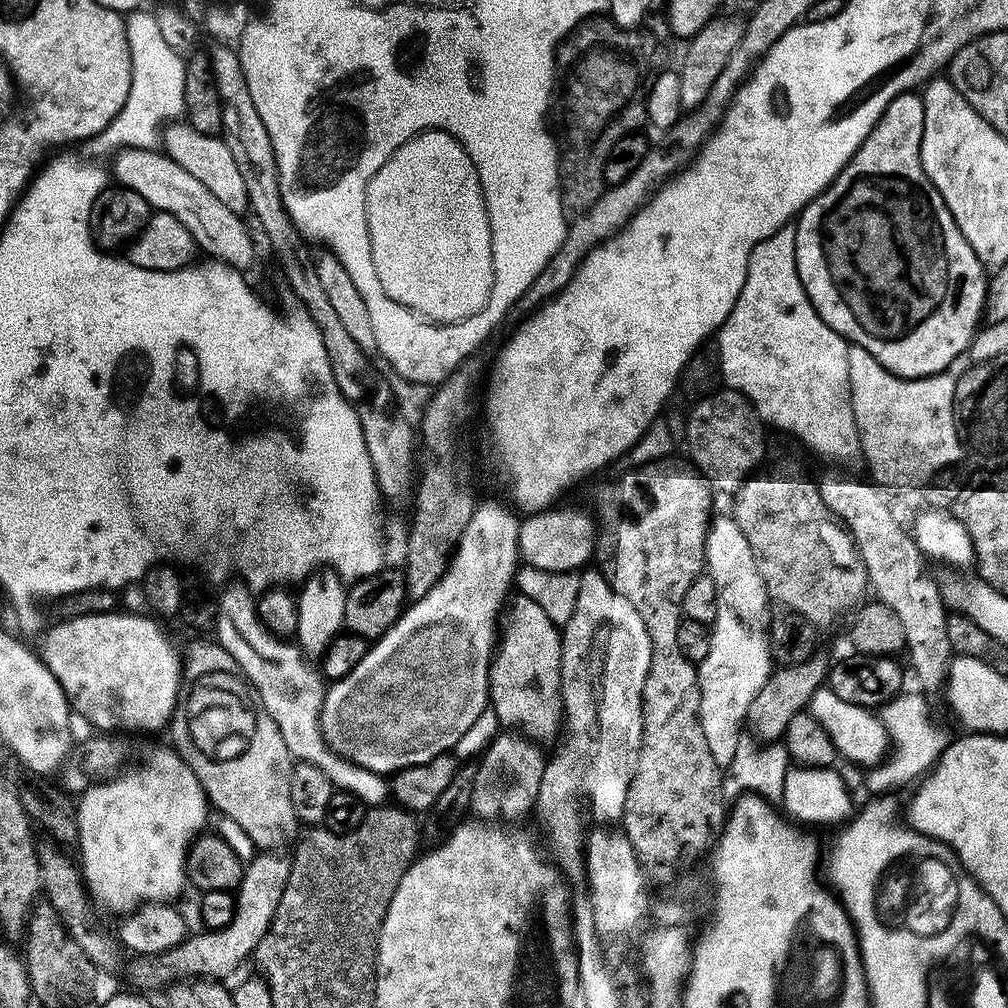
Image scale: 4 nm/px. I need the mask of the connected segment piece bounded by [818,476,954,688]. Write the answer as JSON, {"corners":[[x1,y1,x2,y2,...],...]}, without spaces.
{"corners":[[828,476,823,481,819,481,818,487,822,502,832,511,833,516,848,529,852,539,856,541,856,550,860,554,860,559,864,562,864,568,868,571,868,583,874,589,878,600,885,603,898,614,905,626,905,638,907,640,906,655,912,659,912,668,916,671,916,676,920,679,920,684,924,688,936,688,945,683,948,675,948,666,954,655,950,642,946,638,946,622,949,613,946,611,941,585,935,584,928,577,928,572,924,569,926,563,916,541,906,531,902,525,896,521,896,516,892,513,892,508,888,505,885,494,875,483,867,482,863,484,860,480,843,480,840,476]]}

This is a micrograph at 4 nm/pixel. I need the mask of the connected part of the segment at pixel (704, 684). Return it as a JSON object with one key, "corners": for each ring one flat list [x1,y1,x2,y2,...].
{"corners":[[717,515,715,519,708,525,708,537,704,543,704,563,706,565,707,575,711,576,714,586,716,587,716,617,713,618,711,627,714,629,714,638,709,642,709,653,704,661,698,664,698,675,700,677,700,721,702,722,702,734,706,736,706,746,710,746,710,754,714,756,714,762,721,766,730,764,734,758,735,752,742,743,740,737,740,723,744,724,748,719,748,711,750,704,754,702,758,696,758,692,766,685,768,679,771,678,774,671,774,661,772,658,772,648,768,645,768,626,770,623,770,611,768,612,768,604,770,605,770,597,766,586,762,582,762,574,758,574,758,566,754,562,754,554,750,554,750,542,746,542,746,538,742,534,742,530,738,530,736,521,731,515]]}

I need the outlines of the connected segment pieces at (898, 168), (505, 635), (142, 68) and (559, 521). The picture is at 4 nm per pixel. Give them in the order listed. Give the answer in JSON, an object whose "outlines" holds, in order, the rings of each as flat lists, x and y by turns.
{"outlines":[[[915,91,903,92,895,96,888,103,886,110,880,115,880,120,872,128,872,133,860,144,859,150,852,155,852,160,836,176,836,179,828,185,820,194,818,204,821,204,816,220,820,223,820,248,824,253,820,260,823,263,823,276,828,278,826,292,829,300,836,304,826,312,828,325,834,329,845,340,862,346,862,350,870,350,888,372,906,380,918,380,926,376,934,376,947,373,951,364,965,351,972,347,972,340,976,337,981,327,980,315,986,312,986,301,988,298,989,277,984,276,986,265,983,260,976,257,976,252,968,245,966,238,960,233,959,226,954,222,946,202,940,197,940,192,929,182,926,170,922,166,920,157,920,139,924,129,924,102]],[[518,596,510,610,510,622,502,632,488,673,489,705,497,714,501,727,520,731,534,742,545,742,559,735,564,722,561,696,561,642,559,627,542,606,525,596]],[[137,10,127,13,124,25,132,59,130,94,122,110,94,138,100,152,111,148,155,149,162,136,162,129,169,122,185,115,184,111,184,66,181,53,175,52,165,39,151,11]],[[552,508,533,513,521,521,519,550,521,559,529,566,547,572,577,571,595,553,595,519,580,510]]]}

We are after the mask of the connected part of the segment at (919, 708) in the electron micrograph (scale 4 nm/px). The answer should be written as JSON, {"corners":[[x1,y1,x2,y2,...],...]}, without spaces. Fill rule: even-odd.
{"corners":[[901,694,896,699,889,700,883,705,882,721,894,751,883,763,868,772,868,784,876,794,884,794,892,790,888,788,900,788,911,780,919,781,940,759,940,753,946,747,943,734,928,721,928,704,920,696]]}

